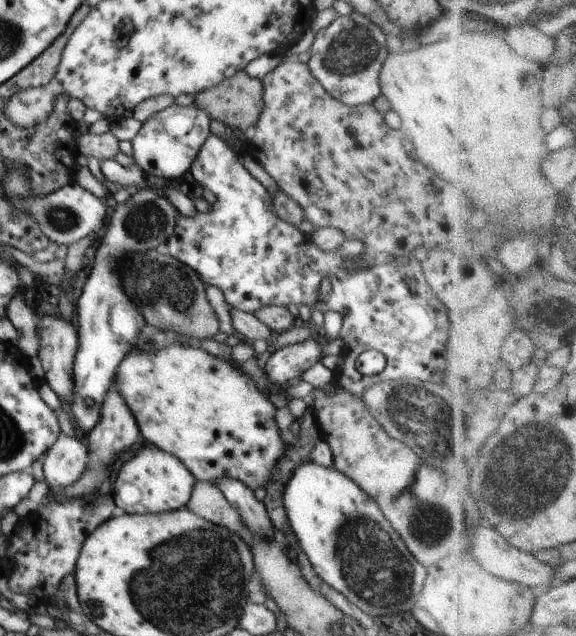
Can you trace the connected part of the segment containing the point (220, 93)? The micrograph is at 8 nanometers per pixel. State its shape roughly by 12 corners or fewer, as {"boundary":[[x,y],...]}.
{"boundary":[[238,71],[194,104],[245,135],[264,106],[260,81]]}

